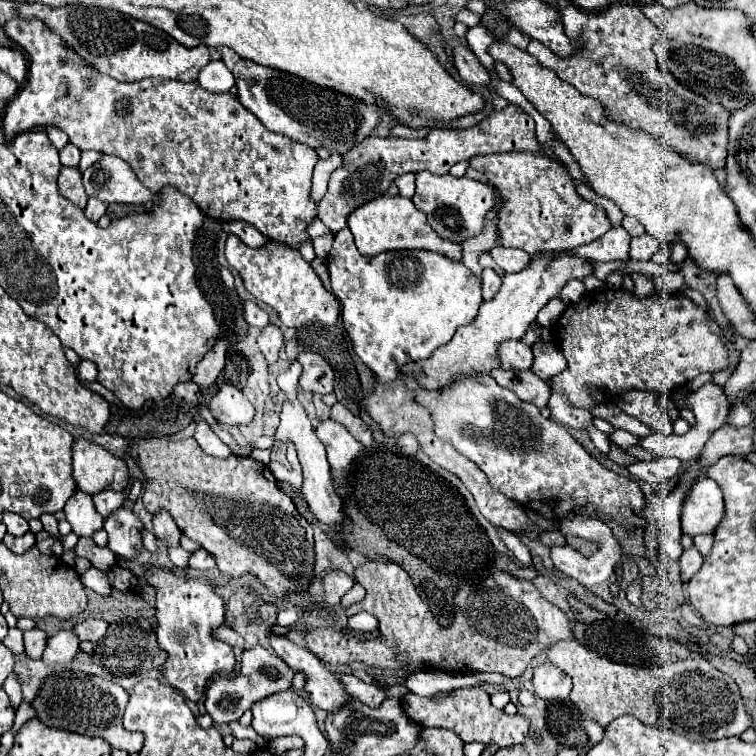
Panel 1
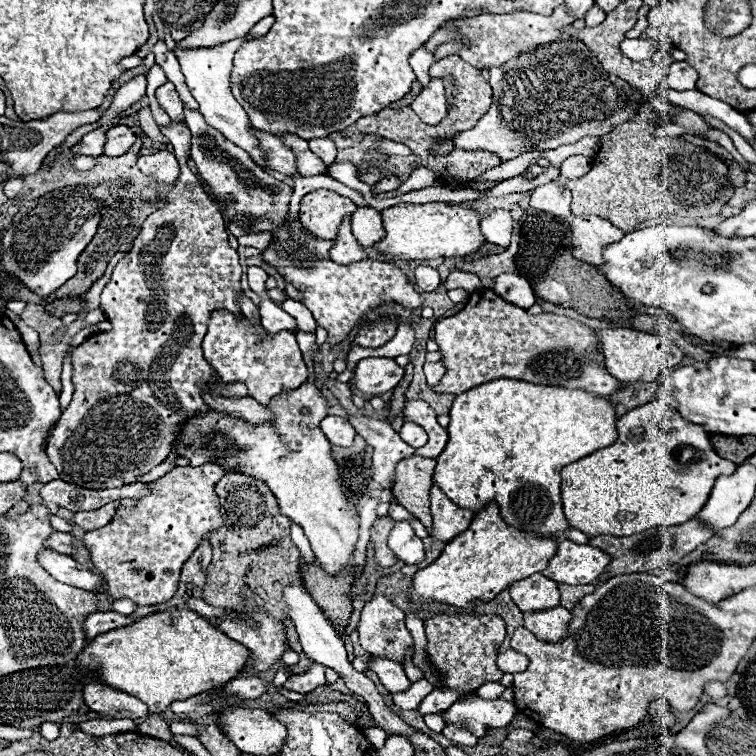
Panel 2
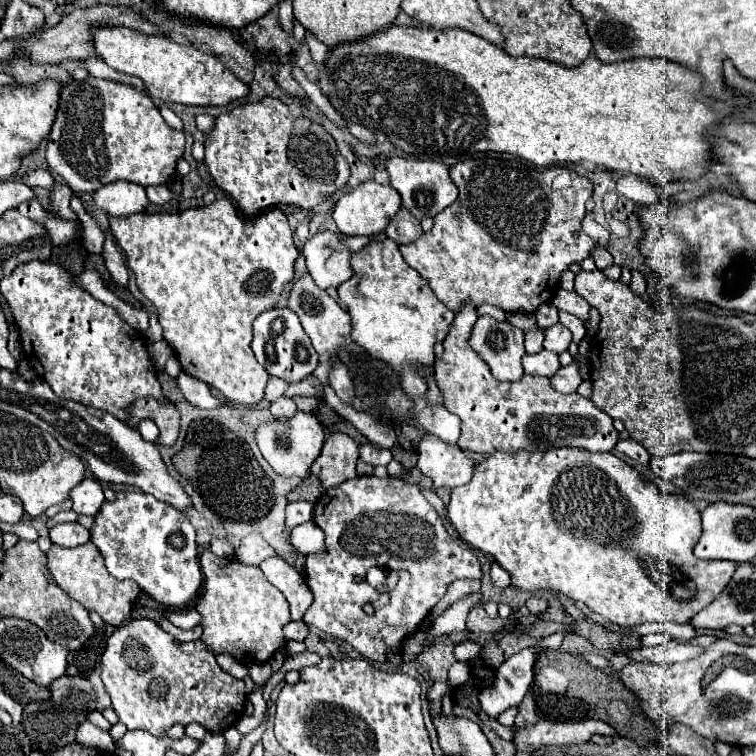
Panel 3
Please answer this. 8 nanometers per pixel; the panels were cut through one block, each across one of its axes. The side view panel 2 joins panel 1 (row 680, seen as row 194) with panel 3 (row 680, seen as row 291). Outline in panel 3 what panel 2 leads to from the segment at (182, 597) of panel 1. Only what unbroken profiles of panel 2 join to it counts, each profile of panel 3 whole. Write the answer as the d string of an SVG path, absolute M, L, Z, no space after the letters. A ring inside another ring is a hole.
M148 618L132 620L108 638L102 654L102 682L120 722L128 730L148 730L156 738L166 738L174 722L184 726L198 722L212 732L230 728L240 718L248 696L244 682L226 674L202 640L176 642Z

